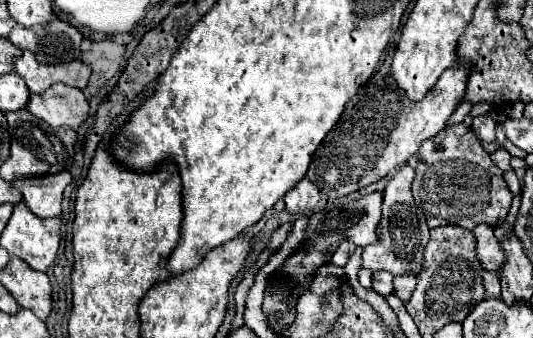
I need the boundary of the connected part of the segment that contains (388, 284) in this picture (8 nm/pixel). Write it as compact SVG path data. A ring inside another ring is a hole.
M379 271L379 273L373 273L373 289L377 293L381 293L383 297L391 295L393 293L393 273L389 271Z

